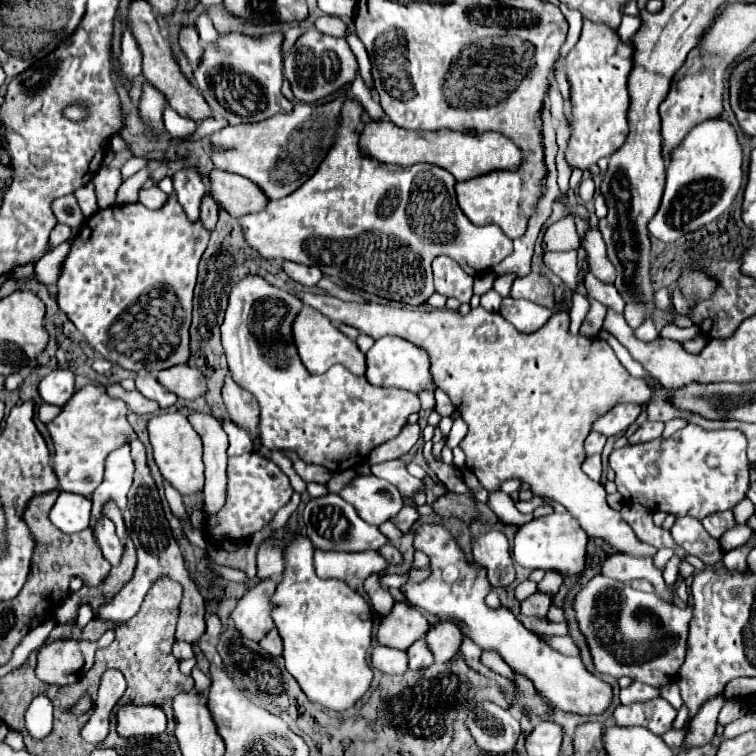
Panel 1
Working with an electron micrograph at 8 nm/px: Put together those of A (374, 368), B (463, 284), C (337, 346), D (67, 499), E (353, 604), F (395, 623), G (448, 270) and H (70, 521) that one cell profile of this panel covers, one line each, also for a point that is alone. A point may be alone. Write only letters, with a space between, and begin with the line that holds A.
A
B G
C
D H
E
F

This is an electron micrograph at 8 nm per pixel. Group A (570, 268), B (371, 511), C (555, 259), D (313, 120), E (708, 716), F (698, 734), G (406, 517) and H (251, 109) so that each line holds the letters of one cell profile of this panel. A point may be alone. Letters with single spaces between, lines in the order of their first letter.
A C
B
D
E F
G
H

